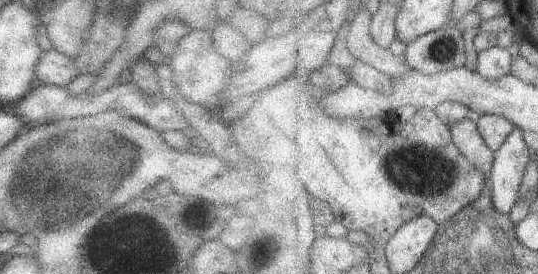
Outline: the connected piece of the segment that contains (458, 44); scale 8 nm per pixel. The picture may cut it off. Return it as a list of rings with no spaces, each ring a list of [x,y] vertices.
[[[448,25],[407,45],[405,57],[413,70],[430,76],[465,67],[469,59],[464,34]]]

